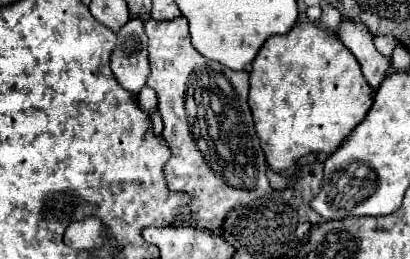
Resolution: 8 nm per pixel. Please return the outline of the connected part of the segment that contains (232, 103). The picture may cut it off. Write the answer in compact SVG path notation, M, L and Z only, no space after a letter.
M184 17L172 21L156 21L148 19L144 23L148 35L148 53L150 53L150 77L148 87L152 87L158 95L158 109L164 121L164 139L172 149L172 157L164 167L164 175L168 187L172 191L186 191L196 195L196 203L184 211L184 215L174 225L196 225L208 227L210 231L218 231L228 213L240 205L248 205L254 199L260 199L272 193L272 187L266 177L266 157L260 147L260 141L254 133L248 99L248 71L232 71L222 63L202 57L188 39L188 23Z

